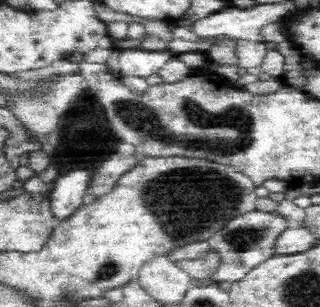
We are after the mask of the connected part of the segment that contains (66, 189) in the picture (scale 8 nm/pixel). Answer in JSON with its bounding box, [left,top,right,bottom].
[49,169,91,220]

